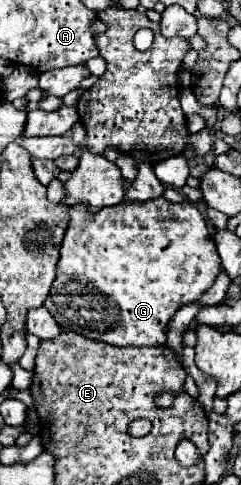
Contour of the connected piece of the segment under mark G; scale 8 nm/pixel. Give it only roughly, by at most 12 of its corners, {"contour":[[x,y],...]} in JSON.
{"contour":[[163,197],[75,205],[45,309],[63,331],[165,345],[221,271]]}

